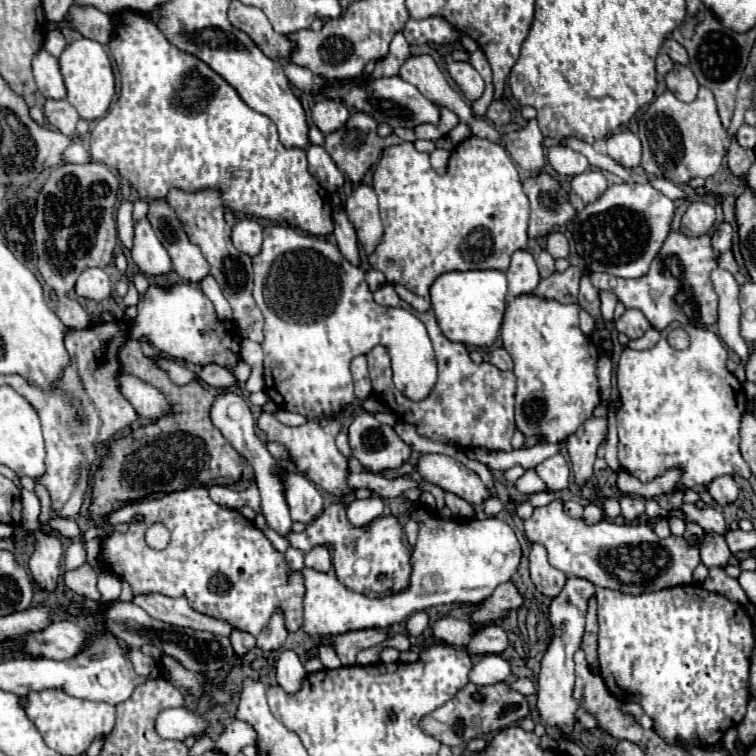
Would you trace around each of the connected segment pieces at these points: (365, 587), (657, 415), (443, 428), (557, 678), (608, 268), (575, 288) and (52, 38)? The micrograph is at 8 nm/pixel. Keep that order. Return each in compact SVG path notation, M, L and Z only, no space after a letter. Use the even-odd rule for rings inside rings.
M331 504L317 516L303 532L287 532L285 536L293 548L309 552L317 544L327 544L333 552L333 568L339 582L359 594L387 594L409 586L409 558L411 552L403 544L403 528L395 516L375 518L367 528L355 528L347 522L343 504Z
M671 322L661 330L661 340L649 350L631 350L626 347L620 356L616 369L617 388L623 398L623 408L617 412L619 424L619 464L625 472L635 478L653 478L671 466L685 466L685 486L709 484L719 476L741 476L749 478L749 466L739 452L739 422L745 412L745 394L739 380L725 368L727 350L719 336L707 328ZM673 328L685 328L691 338L687 350L675 350L667 344L667 334Z
M385 284L375 292L375 302L383 306L405 308L425 322L429 338L437 354L437 368L439 368L439 378L437 378L437 386L433 388L433 392L425 400L413 402L405 398L393 386L389 354L383 348L375 348L373 352L367 354L375 396L383 400L399 420L413 424L419 436L425 436L433 442L441 442L441 444L447 444L459 450L485 448L485 450L495 450L495 452L511 452L513 450L511 436L515 432L515 420L513 420L513 404L515 404L513 394L515 394L515 382L517 382L515 374L509 370L499 370L497 366L489 362L475 364L469 358L469 352L463 344L451 342L441 334L435 314L431 310L429 312L413 310L407 302L403 302L397 296L391 284Z
M569 578L565 588L557 598L553 598L549 608L549 620L555 628L551 644L543 656L541 672L539 672L539 684L537 684L537 710L541 718L557 728L563 736L569 736L577 724L577 710L579 702L573 698L573 654L581 644L583 638L583 626L585 626L585 612L587 612L587 600L595 594L595 586L589 580L583 578Z
M613 184L601 198L587 204L571 224L577 254L589 272L605 272L619 278L639 278L647 274L651 260L659 252L671 230L675 212L673 200L645 184Z
M569 266L565 272L555 272L549 278L541 280L533 294L543 298L555 298L557 302L573 304L577 302L581 280L581 266Z
M53 30L53 32L47 32L43 48L45 48L49 54L53 54L55 58L59 58L59 56L61 56L61 52L65 50L65 46L67 46L67 42L65 42L65 38L63 38L61 30Z

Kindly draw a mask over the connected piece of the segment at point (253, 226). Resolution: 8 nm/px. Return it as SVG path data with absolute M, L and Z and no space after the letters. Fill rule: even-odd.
M255 218L241 220L233 226L233 246L241 250L247 256L257 256L261 252L261 242L263 242L263 228Z

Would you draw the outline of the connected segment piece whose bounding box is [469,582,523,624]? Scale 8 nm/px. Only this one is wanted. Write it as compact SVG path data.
M505 582L501 586L495 588L493 596L489 596L487 600L483 600L469 616L473 624L483 624L483 622L497 622L507 618L507 614L511 610L517 610L523 606L523 596L517 590L517 586L513 582Z

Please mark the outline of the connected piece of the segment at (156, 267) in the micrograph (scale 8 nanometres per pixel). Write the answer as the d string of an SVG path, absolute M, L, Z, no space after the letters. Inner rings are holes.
M143 218L135 226L135 242L131 248L131 258L145 276L165 276L173 270L171 258L163 248L163 244L157 240L147 218Z

